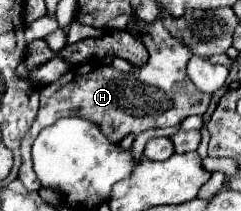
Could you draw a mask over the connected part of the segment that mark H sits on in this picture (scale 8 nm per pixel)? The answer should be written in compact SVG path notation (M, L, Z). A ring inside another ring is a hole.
M148 29L147 34L141 38L150 54L147 65L143 65L141 69L135 69L131 73L123 73L123 71L117 71L117 69L109 69L107 65L103 65L103 67L77 65L71 71L73 77L61 77L59 81L49 83L49 85L45 85L41 89L41 107L39 107L39 113L37 113L31 129L25 133L25 137L21 141L23 163L21 163L21 169L19 169L19 181L25 185L27 191L39 191L41 189L41 185L37 183L37 177L35 177L35 173L31 169L31 145L33 145L33 139L37 137L37 133L45 125L55 123L61 117L71 117L71 115L85 117L85 119L89 119L93 123L99 123L99 127L105 131L105 135L109 137L109 141L121 141L127 133L135 133L137 135L141 131L153 129L153 127L175 127L185 117L189 117L189 115L203 115L207 111L211 95L197 91L197 87L193 87L193 83L185 75L185 65L187 65L187 61L191 59L193 53L183 43L179 43L175 37L171 37L169 31L165 31L165 49L159 49L159 51L163 51L163 55L151 55L151 29Z

